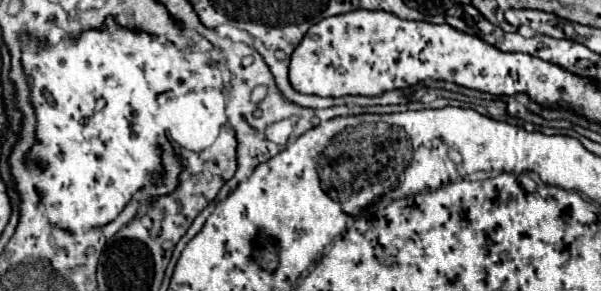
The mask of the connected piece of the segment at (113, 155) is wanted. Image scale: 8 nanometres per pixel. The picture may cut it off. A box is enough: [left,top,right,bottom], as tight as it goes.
[21,16,187,234]

